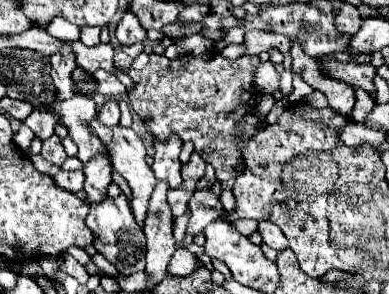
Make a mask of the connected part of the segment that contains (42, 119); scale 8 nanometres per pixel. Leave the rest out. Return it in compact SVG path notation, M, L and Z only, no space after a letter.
M34 109L24 123L40 137L40 139L48 139L54 135L54 125L56 125L56 117L50 111L38 111Z

